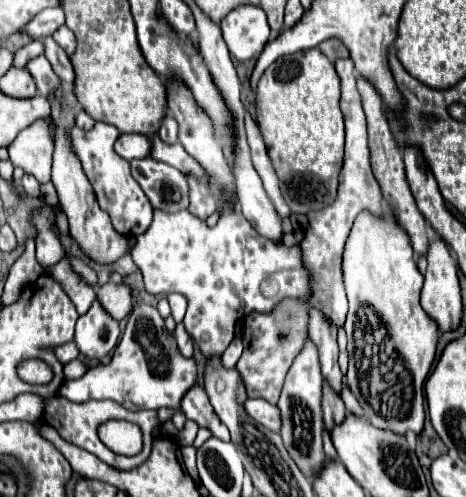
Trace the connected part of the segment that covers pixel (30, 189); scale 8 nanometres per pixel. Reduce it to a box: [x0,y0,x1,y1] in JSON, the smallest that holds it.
[22,174,40,196]

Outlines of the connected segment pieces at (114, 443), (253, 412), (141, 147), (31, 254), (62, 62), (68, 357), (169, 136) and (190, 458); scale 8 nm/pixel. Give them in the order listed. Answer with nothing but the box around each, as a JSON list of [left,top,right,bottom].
[[99,420,143,456],[244,398,280,430],[114,134,148,160],[2,238,44,306],[42,36,74,90],[54,341,79,364],[158,114,178,144],[182,446,198,480]]

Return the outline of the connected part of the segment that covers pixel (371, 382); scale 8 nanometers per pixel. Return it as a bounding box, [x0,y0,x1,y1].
[342,212,438,436]

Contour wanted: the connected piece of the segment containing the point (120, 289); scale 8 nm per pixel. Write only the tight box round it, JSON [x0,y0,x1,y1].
[96,282,132,320]

